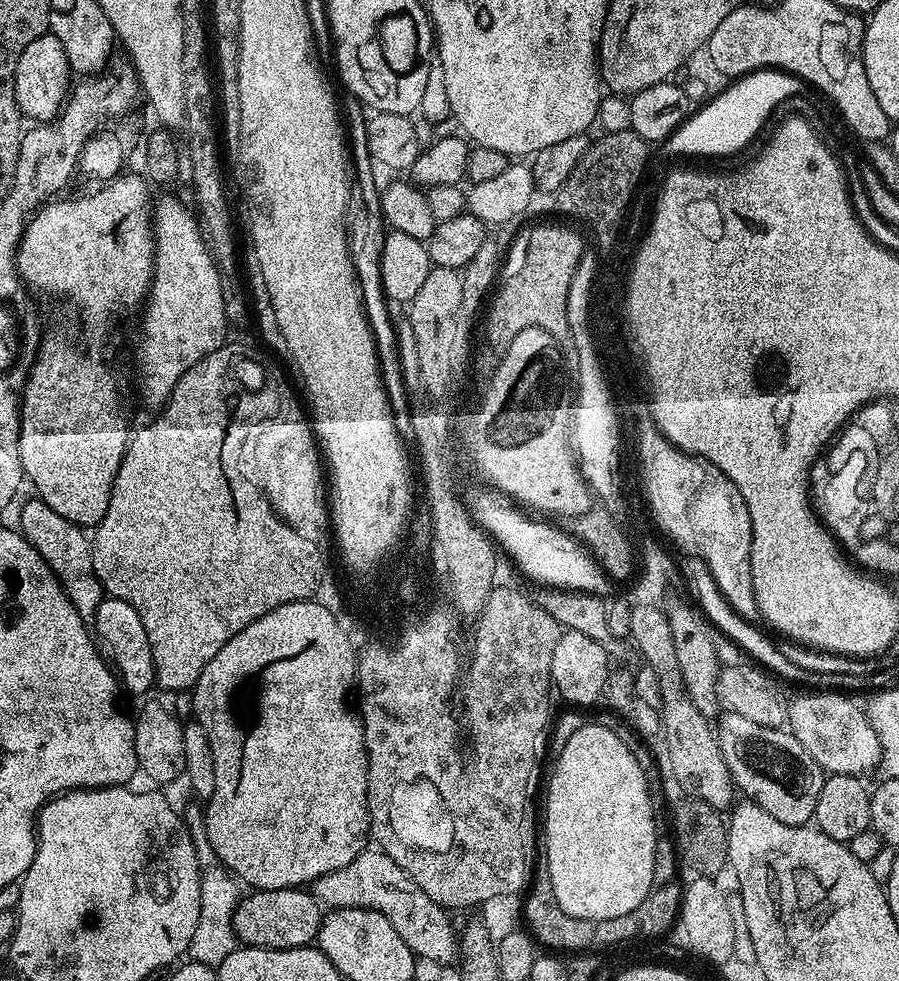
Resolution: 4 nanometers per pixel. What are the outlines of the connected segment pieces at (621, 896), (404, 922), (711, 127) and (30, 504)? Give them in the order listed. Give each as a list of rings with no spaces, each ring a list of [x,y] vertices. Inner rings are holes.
[[[586,724],[583,728],[572,732],[568,741],[560,748],[560,757],[552,768],[552,777],[547,777],[548,809],[542,812],[542,848],[545,848],[550,882],[554,886],[554,895],[558,897],[558,906],[566,910],[566,914],[574,914],[574,918],[586,918],[590,921],[605,920],[606,918],[619,918],[622,914],[630,914],[647,896],[652,888],[654,878],[654,852],[655,852],[655,818],[657,813],[652,810],[652,796],[648,793],[650,782],[645,778],[642,766],[638,766],[638,758],[630,754],[626,742],[622,742],[619,731],[614,727],[607,728],[604,724]]]
[[[365,850],[342,870],[330,870],[310,885],[312,897],[328,910],[338,908],[365,908],[382,914],[402,934],[410,946],[413,956],[421,961],[433,960],[436,964],[448,964],[458,956],[458,932],[452,929],[452,920],[441,905],[435,904],[429,896],[390,858],[379,850]]]
[[[760,69],[757,72],[748,73],[729,83],[719,95],[711,97],[704,105],[691,113],[670,136],[676,140],[676,144],[682,140],[682,150],[688,150],[690,158],[732,154],[742,149],[759,132],[768,116],[778,105],[790,96],[800,93],[801,90],[804,90],[803,81],[792,73],[782,72],[779,69]]]
[[[39,498],[31,499],[20,508],[18,531],[20,535],[28,539],[30,546],[34,546],[34,550],[38,550],[38,554],[42,554],[42,558],[50,566],[52,573],[60,579],[64,593],[73,603],[78,596],[78,586],[86,584],[86,580],[92,580],[96,576],[89,533],[80,525],[62,518],[62,514],[50,510],[50,506],[46,506],[46,502],[42,502]]]

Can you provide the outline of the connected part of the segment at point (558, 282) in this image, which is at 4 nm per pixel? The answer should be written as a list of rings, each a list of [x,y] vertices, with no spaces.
[[[556,224],[521,227],[504,257],[498,283],[487,305],[488,321],[484,324],[484,332],[488,335],[489,346],[497,350],[508,348],[527,328],[546,330],[556,341],[567,341],[570,336],[567,298],[576,267],[585,253],[583,238],[568,228],[559,228]]]

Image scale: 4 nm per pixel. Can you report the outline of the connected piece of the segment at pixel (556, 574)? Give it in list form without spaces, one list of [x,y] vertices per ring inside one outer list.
[[[488,490],[485,496],[473,498],[470,519],[485,536],[495,541],[501,553],[504,551],[520,567],[522,575],[537,580],[537,585],[566,588],[570,592],[585,592],[601,598],[613,595],[613,581],[608,579],[600,569],[600,563],[573,536],[568,535],[563,527],[551,528],[548,524],[539,524],[523,516],[519,510],[515,503],[509,502],[503,495]]]

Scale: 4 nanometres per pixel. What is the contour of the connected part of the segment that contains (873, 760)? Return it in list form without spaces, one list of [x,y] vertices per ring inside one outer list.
[[[814,690],[802,692],[802,695],[792,698],[788,707],[788,726],[796,740],[802,742],[803,748],[818,762],[820,768],[828,774],[836,775],[846,773],[848,775],[865,775],[879,767],[881,758],[881,743],[878,742],[877,732],[870,723],[865,709],[853,701],[853,697],[845,693],[821,692]]]

